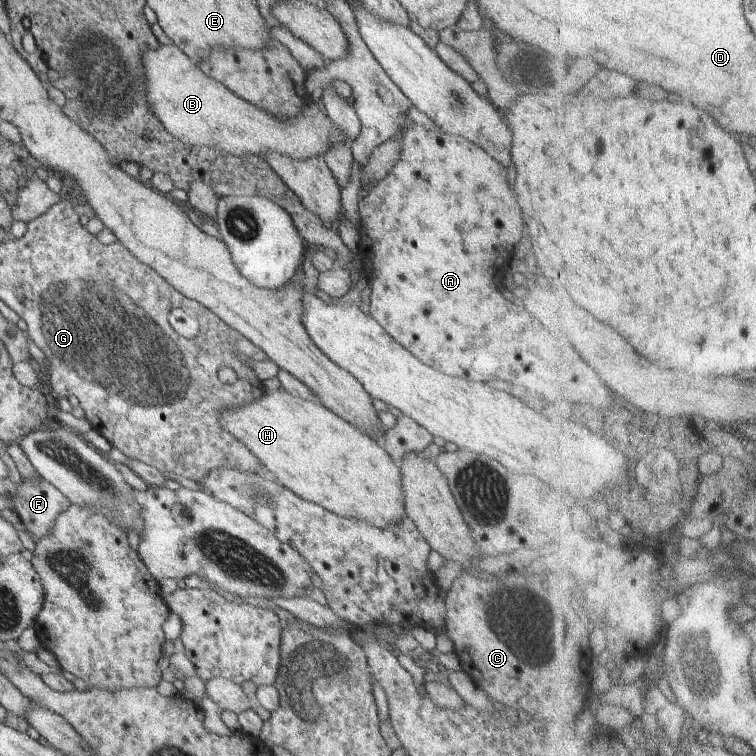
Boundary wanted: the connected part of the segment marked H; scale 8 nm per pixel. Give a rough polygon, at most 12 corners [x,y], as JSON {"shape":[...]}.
{"shape":[[280,387],[223,430],[286,491],[380,529],[406,516],[399,464]]}

